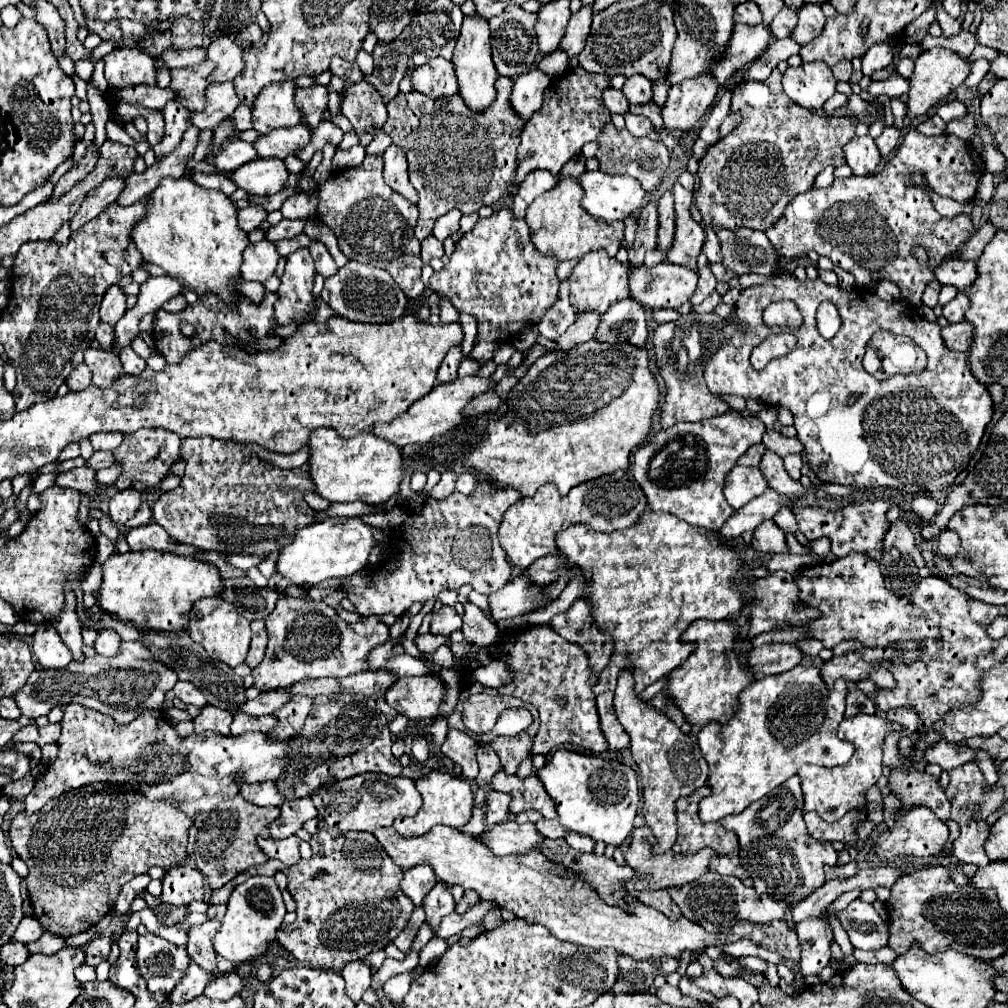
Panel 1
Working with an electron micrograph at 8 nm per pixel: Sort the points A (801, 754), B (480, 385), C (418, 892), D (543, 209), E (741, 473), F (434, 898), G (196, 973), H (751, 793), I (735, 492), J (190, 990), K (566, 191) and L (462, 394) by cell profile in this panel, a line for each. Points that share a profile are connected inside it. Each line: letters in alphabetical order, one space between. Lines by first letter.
A H
B L
C
D K
E I
F
G J

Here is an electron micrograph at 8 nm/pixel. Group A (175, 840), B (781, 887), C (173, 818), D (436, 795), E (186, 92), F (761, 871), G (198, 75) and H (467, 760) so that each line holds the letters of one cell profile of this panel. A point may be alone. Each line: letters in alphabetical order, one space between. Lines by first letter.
A C
B F
D
E G
H

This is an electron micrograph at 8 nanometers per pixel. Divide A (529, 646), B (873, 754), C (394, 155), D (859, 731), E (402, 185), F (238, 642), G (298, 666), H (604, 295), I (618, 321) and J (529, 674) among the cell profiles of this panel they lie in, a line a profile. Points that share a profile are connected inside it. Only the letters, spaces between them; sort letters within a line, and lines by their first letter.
A J
B D
C E
F
G
H
I

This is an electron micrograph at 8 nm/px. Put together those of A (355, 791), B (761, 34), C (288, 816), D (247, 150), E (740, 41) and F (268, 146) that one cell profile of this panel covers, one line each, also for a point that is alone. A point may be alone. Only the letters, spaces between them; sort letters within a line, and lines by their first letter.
A
B E
C
D
F

